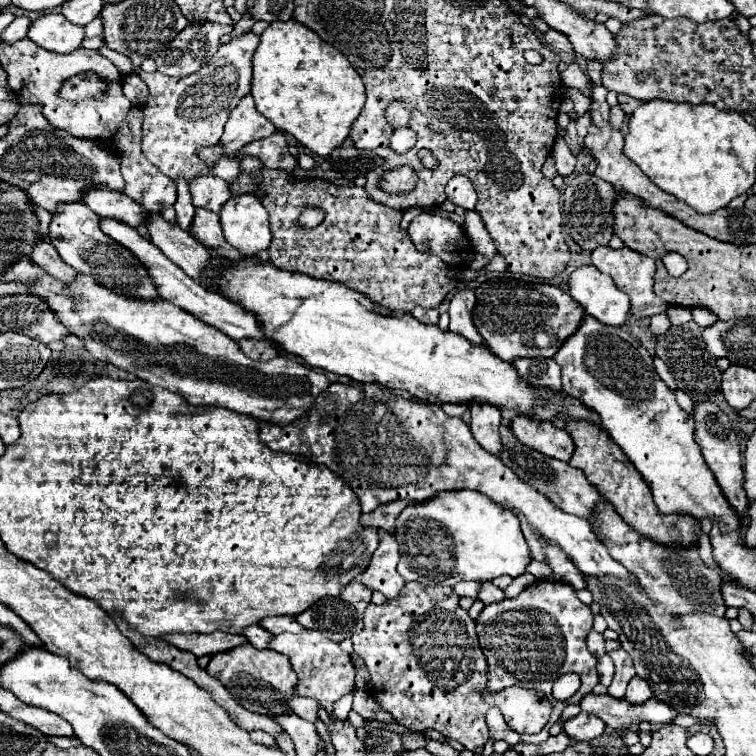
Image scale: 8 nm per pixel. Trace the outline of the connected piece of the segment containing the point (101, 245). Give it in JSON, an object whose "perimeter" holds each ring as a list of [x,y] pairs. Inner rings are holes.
{"perimeter":[[[81,201],[59,203],[57,211],[53,213],[51,225],[49,225],[49,239],[53,247],[57,249],[59,257],[67,265],[71,265],[77,273],[89,273],[101,285],[117,293],[123,293],[135,299],[157,299],[159,293],[151,285],[143,265],[139,265],[139,261],[135,261],[135,257],[131,257],[131,253],[127,253],[127,249],[123,249],[117,241],[111,241],[111,237],[107,237],[99,229],[99,221],[101,217],[91,213],[91,209],[87,209],[87,205],[83,205]]]}

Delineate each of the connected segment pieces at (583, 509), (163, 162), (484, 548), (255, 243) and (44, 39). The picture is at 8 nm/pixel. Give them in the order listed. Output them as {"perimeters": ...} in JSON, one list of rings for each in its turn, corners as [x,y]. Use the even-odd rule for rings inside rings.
{"perimeters":[[[[501,409],[501,443],[503,443],[503,451],[501,451],[501,461],[511,467],[515,471],[515,475],[523,481],[531,481],[531,485],[535,485],[535,489],[539,489],[543,495],[547,495],[551,499],[553,505],[557,505],[559,509],[573,513],[577,517],[583,519],[591,519],[591,511],[599,501],[599,493],[597,489],[585,479],[585,475],[579,469],[573,469],[569,463],[559,461],[559,459],[551,459],[535,449],[529,449],[527,445],[523,445],[519,439],[515,439],[515,435],[511,433],[511,421],[519,415],[519,411],[515,409]]],[[[245,33],[227,45],[221,45],[207,65],[187,77],[139,71],[139,77],[149,87],[149,97],[143,107],[141,151],[157,169],[161,169],[161,173],[173,181],[181,177],[193,181],[199,175],[213,173],[211,167],[199,159],[197,149],[211,147],[221,139],[231,109],[235,109],[251,91],[251,57],[257,45],[259,37],[255,33]]],[[[455,491],[455,493],[439,493],[439,497],[429,499],[427,503],[419,503],[407,507],[397,521],[395,539],[401,547],[399,573],[405,581],[423,581],[423,585],[449,585],[453,587],[459,581],[491,581],[499,575],[519,577],[527,573],[527,565],[531,563],[529,545],[521,533],[519,519],[491,501],[489,497],[475,491]]],[[[255,195],[231,197],[221,209],[221,227],[225,241],[243,257],[257,255],[271,243],[269,215]]],[[[45,13],[31,23],[27,37],[47,51],[71,53],[81,45],[85,33],[81,25],[73,25],[61,13]]]]}

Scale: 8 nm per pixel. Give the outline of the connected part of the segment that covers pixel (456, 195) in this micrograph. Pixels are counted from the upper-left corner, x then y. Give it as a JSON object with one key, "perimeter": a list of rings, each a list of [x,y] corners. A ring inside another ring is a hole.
{"perimeter":[[[455,175],[445,185],[445,195],[447,195],[447,199],[451,199],[457,207],[463,207],[465,211],[473,209],[475,201],[477,201],[477,193],[475,193],[471,181],[467,181],[467,177],[463,177],[463,175]]]}

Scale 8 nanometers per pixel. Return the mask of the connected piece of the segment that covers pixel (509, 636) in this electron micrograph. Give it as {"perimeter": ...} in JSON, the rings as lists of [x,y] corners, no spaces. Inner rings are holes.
{"perimeter":[[[535,581],[529,585],[521,595],[513,599],[503,599],[499,603],[487,605],[479,619],[477,619],[477,637],[481,651],[487,659],[489,671],[489,689],[501,691],[511,685],[523,685],[537,691],[547,693],[547,697],[553,703],[553,717],[551,723],[543,727],[537,735],[519,735],[509,729],[499,709],[489,709],[487,713],[487,727],[491,739],[503,739],[511,747],[517,743],[543,743],[549,737],[549,729],[553,723],[559,721],[561,711],[569,703],[579,703],[587,693],[593,691],[593,687],[599,683],[597,675],[597,659],[587,651],[587,635],[593,629],[593,613],[587,605],[583,605],[575,589],[567,583],[559,581]],[[563,673],[577,673],[581,677],[581,689],[567,701],[557,701],[551,695],[551,687],[557,677]]]}

